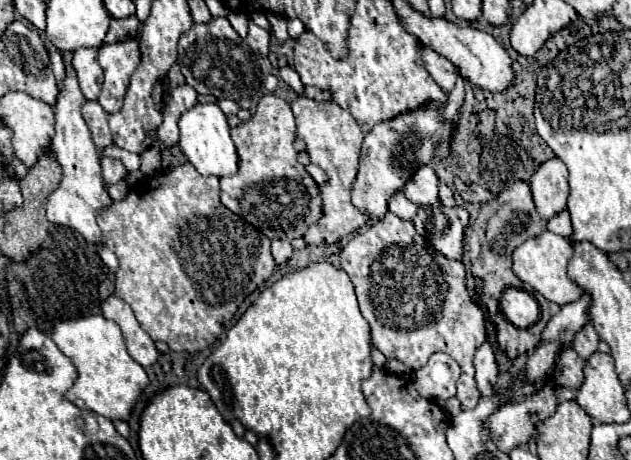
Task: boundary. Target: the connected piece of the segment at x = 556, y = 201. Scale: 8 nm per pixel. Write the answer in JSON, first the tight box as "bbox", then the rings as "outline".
{"bbox":[530,157,568,219],"outline":[[[558,157],[548,159],[540,165],[536,175],[530,179],[536,211],[542,219],[552,219],[566,209],[568,199],[568,169]]]}

